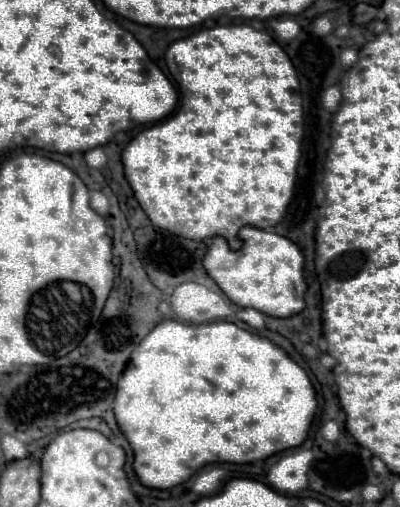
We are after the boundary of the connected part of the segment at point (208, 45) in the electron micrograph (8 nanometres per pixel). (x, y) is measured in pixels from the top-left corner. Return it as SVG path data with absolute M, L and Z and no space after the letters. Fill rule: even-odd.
M247 23L237 25L220 26L217 25L213 29L205 29L199 31L195 35L189 35L185 39L179 39L171 44L165 53L165 63L169 67L169 73L173 75L173 79L179 85L179 91L183 95L183 109L179 113L175 113L173 117L169 117L169 121L161 121L147 127L123 149L121 161L123 161L123 169L125 169L125 177L135 193L135 199L139 201L141 209L147 213L147 217L151 219L151 223L155 227L161 227L173 235L185 237L185 239L209 239L215 235L221 235L227 239L229 247L233 251L237 251L241 247L241 241L237 239L237 233L241 227L249 225L249 227L259 227L259 229L271 229L273 225L277 225L281 221L281 217L287 211L287 205L291 201L293 195L293 185L297 178L297 161L301 155L301 137L303 137L303 109L301 109L301 95L299 95L299 81L297 81L297 73L287 57L287 53L275 43L275 39L265 33L265 31L257 31Z

